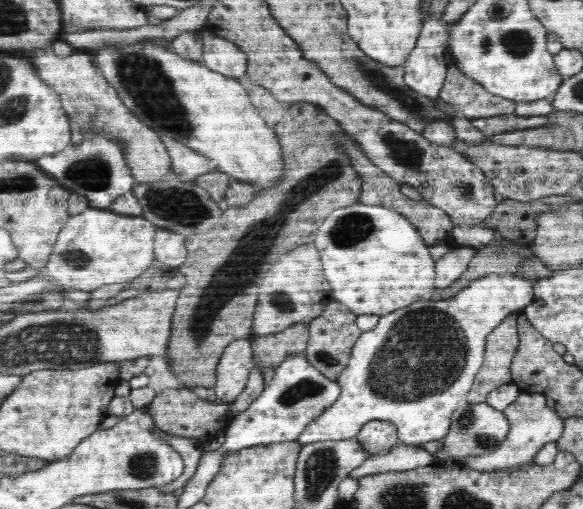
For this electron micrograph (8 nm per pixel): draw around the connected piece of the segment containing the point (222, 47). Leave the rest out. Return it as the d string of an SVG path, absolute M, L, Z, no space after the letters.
M201 29L198 34L203 42L202 62L209 69L237 80L245 76L247 59L241 49L210 30Z

